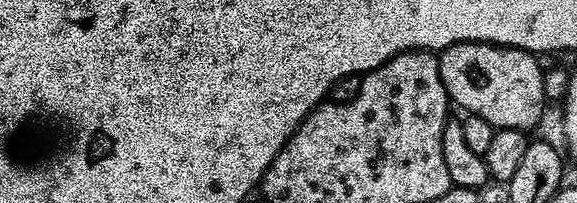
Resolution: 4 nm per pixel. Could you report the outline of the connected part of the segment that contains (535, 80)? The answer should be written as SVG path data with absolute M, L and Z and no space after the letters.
M461 42L441 51L437 59L440 80L444 80L446 95L451 103L457 109L459 106L466 114L484 116L484 120L488 120L488 124L492 124L497 129L533 131L533 126L541 120L542 113L548 107L542 79L544 66L538 63L541 61L535 55L526 50L517 50L511 46L494 46L491 42Z

